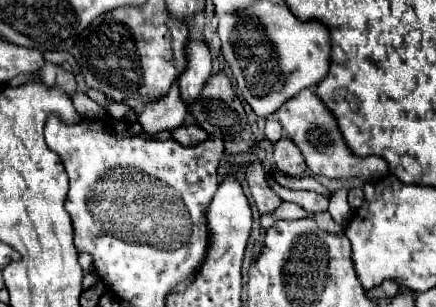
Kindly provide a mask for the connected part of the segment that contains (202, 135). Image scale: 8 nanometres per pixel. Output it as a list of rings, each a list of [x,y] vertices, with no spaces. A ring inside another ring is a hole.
[[[187,122],[181,128],[173,130],[171,134],[173,134],[173,140],[181,142],[183,146],[195,146],[195,144],[199,144],[199,142],[203,142],[207,138],[207,132],[201,130],[195,122]]]

